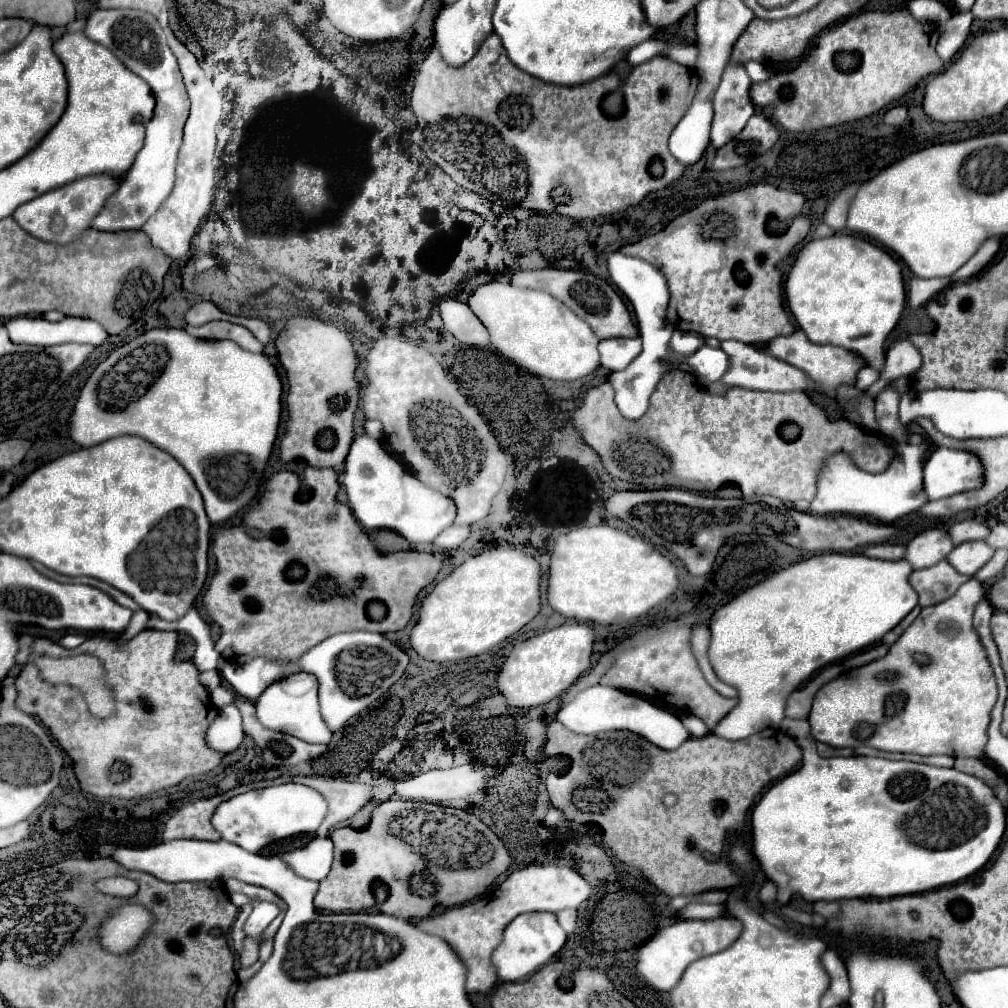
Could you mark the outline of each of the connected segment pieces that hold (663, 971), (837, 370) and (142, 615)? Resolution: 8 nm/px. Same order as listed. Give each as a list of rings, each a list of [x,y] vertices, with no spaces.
[[[733,916],[715,918],[715,920],[687,920],[687,922],[675,922],[671,926],[665,926],[637,948],[635,952],[637,972],[649,988],[657,992],[669,992],[681,980],[685,968],[691,962],[729,948],[739,938],[741,930],[743,930],[741,922]]]
[[[795,330],[791,336],[777,336],[773,340],[769,340],[765,344],[765,352],[769,352],[771,356],[783,360],[783,362],[789,362],[791,366],[803,370],[807,376],[811,376],[817,384],[821,384],[821,388],[829,394],[829,396],[835,396],[835,388],[839,384],[853,384],[855,382],[855,376],[859,372],[859,368],[865,366],[865,362],[855,356],[853,352],[845,350],[845,348],[839,348],[839,346],[821,346],[821,344],[813,344],[805,332],[801,330]]]
[[[137,610],[129,622],[129,626],[125,628],[125,632],[121,634],[121,638],[133,638],[137,632],[141,632],[143,628],[147,628],[147,620],[149,620],[149,614],[145,610]]]

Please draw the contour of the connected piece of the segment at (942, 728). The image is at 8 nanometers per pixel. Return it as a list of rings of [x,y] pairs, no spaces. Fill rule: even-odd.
[[[969,578],[949,600],[935,606],[927,606],[913,620],[913,624],[901,634],[897,642],[889,646],[889,652],[857,670],[845,672],[839,678],[825,684],[813,702],[809,724],[815,740],[825,742],[833,748],[857,748],[871,746],[885,752],[901,754],[919,754],[919,756],[971,756],[979,758],[987,740],[989,712],[997,700],[997,684],[993,670],[989,668],[985,650],[979,642],[977,632],[973,630],[973,610],[983,598],[983,586],[979,580]],[[925,654],[931,658],[927,666],[917,664],[913,658]],[[879,672],[897,672],[893,682],[883,682],[877,678]]]

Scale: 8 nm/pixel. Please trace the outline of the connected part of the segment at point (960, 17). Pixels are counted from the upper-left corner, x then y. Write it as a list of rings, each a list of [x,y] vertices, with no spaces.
[[[959,12],[945,22],[945,32],[937,42],[937,54],[943,62],[949,62],[965,44],[971,20],[973,20],[971,12]]]

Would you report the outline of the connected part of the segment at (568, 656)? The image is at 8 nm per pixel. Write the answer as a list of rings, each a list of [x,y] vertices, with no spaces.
[[[563,624],[535,634],[513,646],[497,676],[497,690],[511,708],[533,708],[561,696],[583,672],[591,668],[593,630],[587,624]]]

